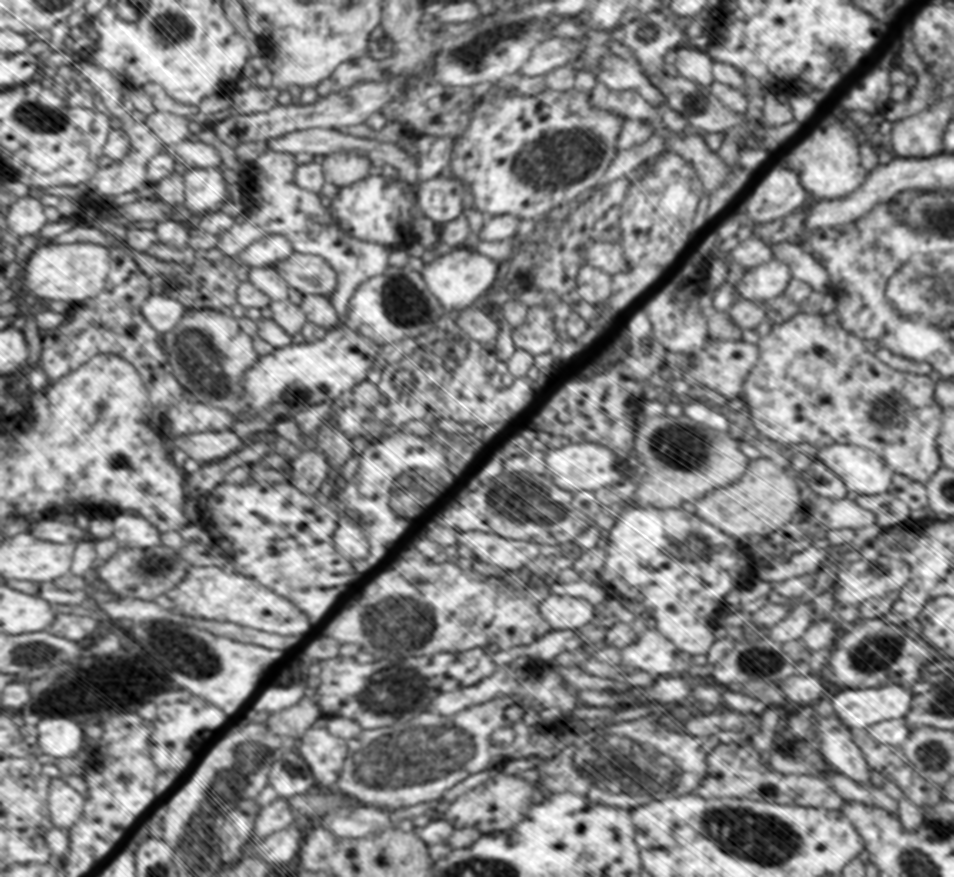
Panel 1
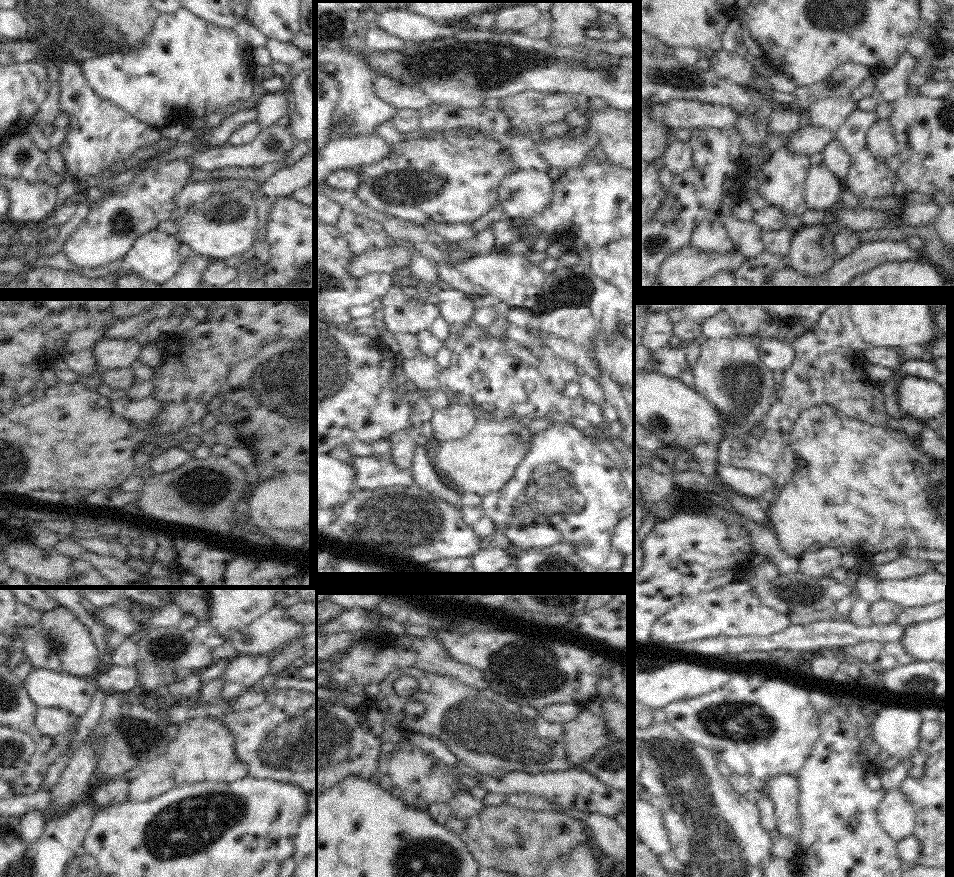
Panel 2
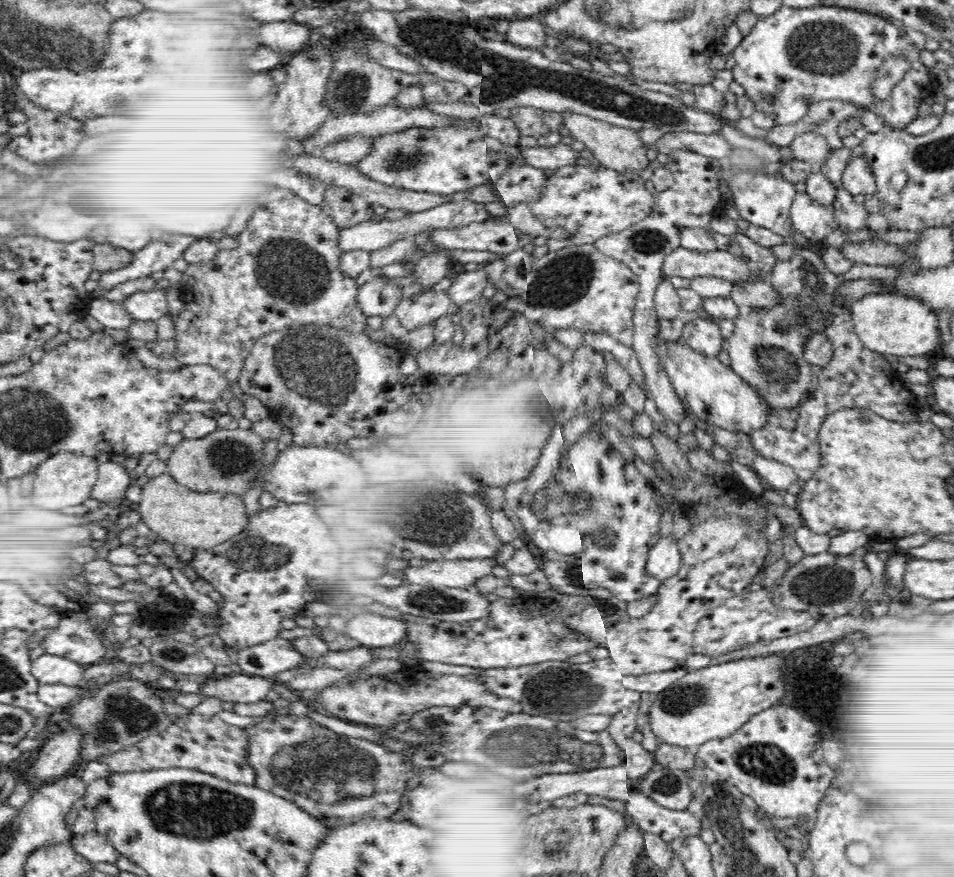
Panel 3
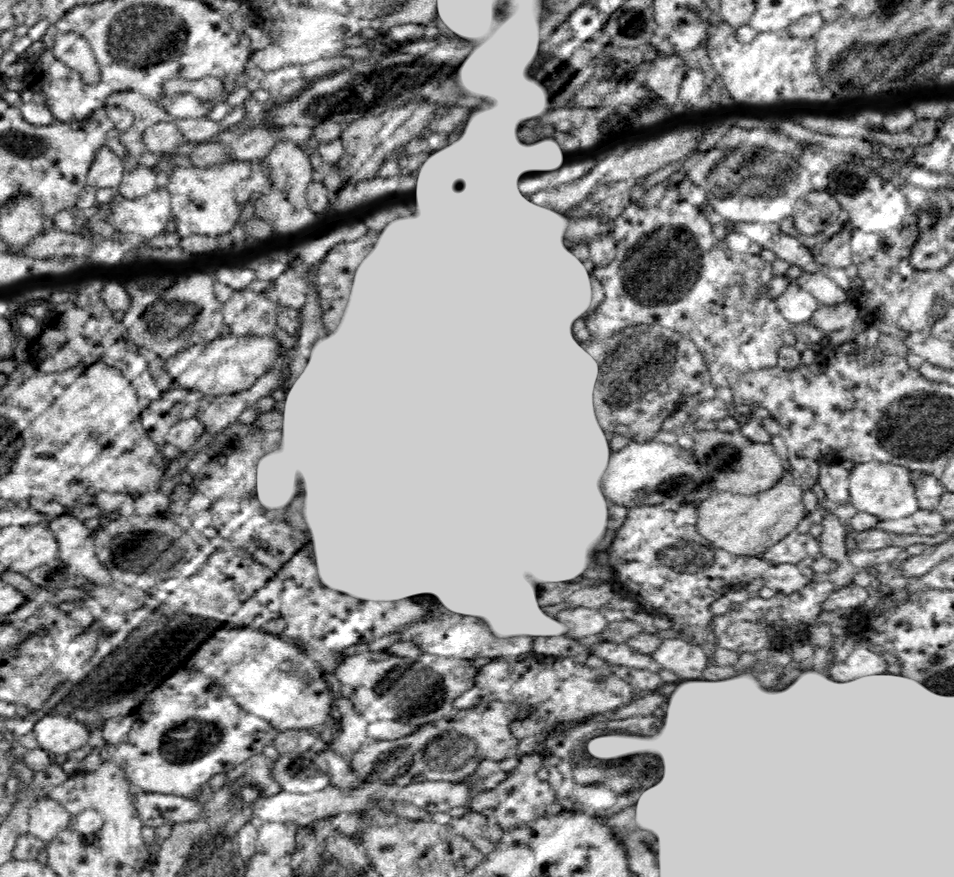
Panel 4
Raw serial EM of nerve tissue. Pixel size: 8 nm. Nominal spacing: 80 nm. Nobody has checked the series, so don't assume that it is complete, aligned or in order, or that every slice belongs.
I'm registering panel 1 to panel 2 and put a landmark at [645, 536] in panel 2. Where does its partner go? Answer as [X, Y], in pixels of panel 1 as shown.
[327, 514]

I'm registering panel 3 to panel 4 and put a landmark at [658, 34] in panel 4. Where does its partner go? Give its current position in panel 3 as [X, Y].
[296, 1]

